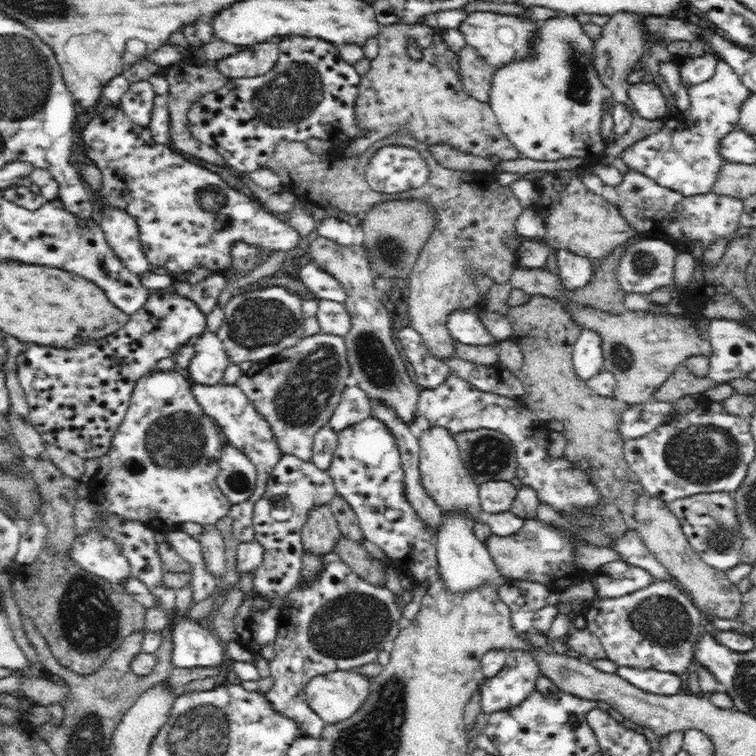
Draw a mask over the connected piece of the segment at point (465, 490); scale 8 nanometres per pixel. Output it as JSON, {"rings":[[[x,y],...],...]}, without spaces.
{"rings":[[[431,424],[422,431],[419,445],[420,472],[427,493],[436,500],[444,511],[450,510],[454,506],[463,506],[469,512],[481,512],[479,486],[474,483],[472,475],[464,466],[459,453],[459,444],[456,442],[453,432],[443,426]]]}

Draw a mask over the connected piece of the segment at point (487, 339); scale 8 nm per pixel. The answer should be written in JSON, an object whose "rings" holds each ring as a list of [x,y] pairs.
{"rings":[[[481,305],[468,311],[456,311],[452,313],[447,324],[451,337],[453,340],[457,340],[462,344],[488,346],[492,349],[496,349],[496,352],[498,352],[500,342],[492,337],[492,335],[482,327],[482,323],[478,321],[476,311],[480,308],[482,308]]]}

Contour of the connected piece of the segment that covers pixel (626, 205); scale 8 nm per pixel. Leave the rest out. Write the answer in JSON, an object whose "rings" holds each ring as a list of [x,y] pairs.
{"rings":[[[588,168],[577,169],[574,172],[584,187],[615,205],[638,230],[643,230],[644,236],[652,235],[654,238],[680,243],[688,238],[701,238],[708,244],[712,238],[736,230],[736,226],[740,224],[740,215],[744,211],[742,201],[706,193],[683,196],[678,192],[664,189],[649,176],[632,168],[623,176],[623,183],[615,188],[604,184],[596,174],[588,172]]]}

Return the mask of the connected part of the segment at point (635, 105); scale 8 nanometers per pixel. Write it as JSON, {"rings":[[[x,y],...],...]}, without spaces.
{"rings":[[[642,82],[629,85],[628,97],[632,101],[632,108],[640,117],[653,120],[660,119],[660,90],[656,82]]]}

